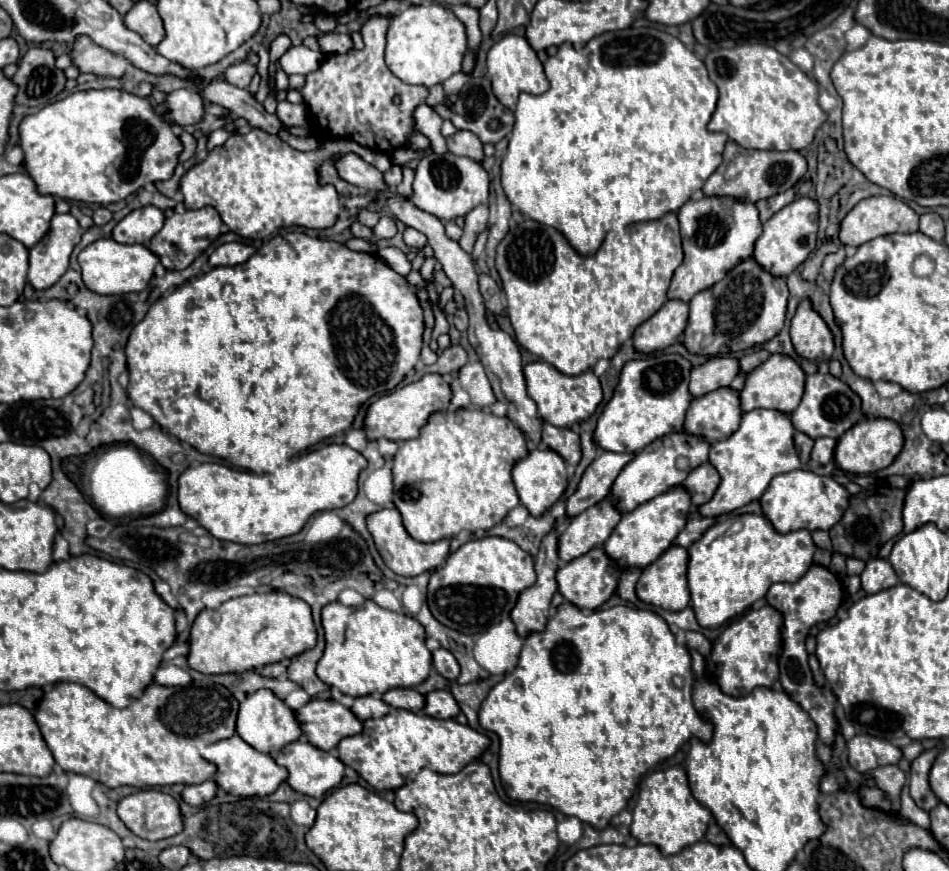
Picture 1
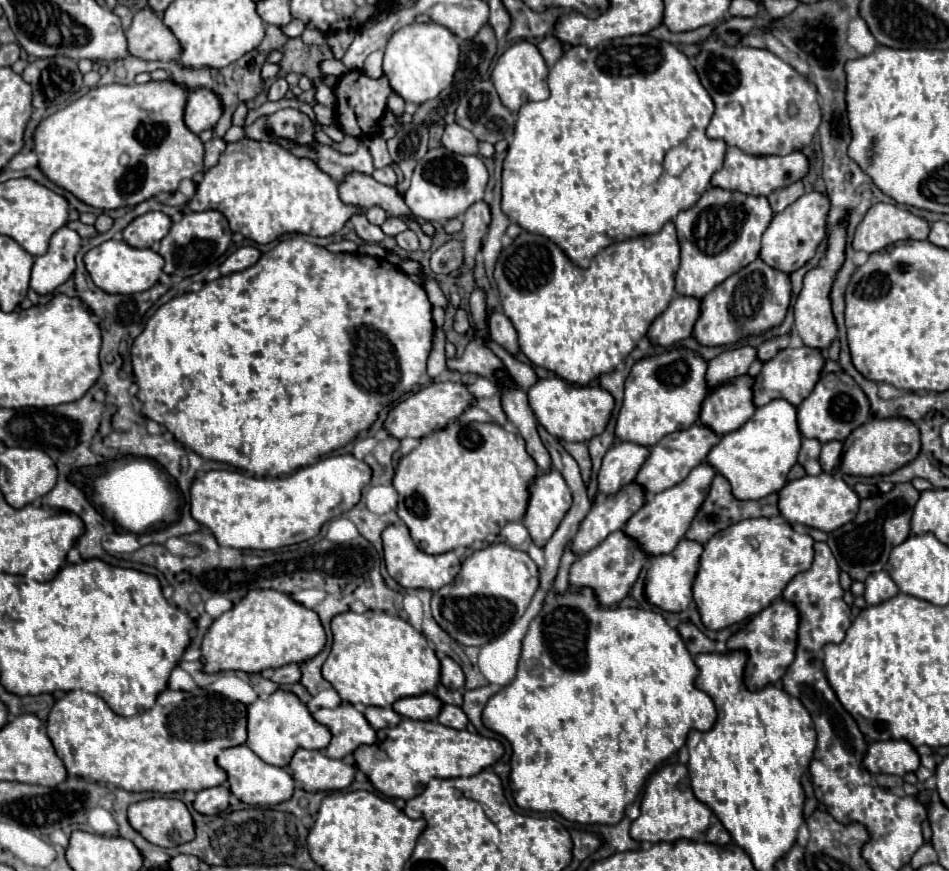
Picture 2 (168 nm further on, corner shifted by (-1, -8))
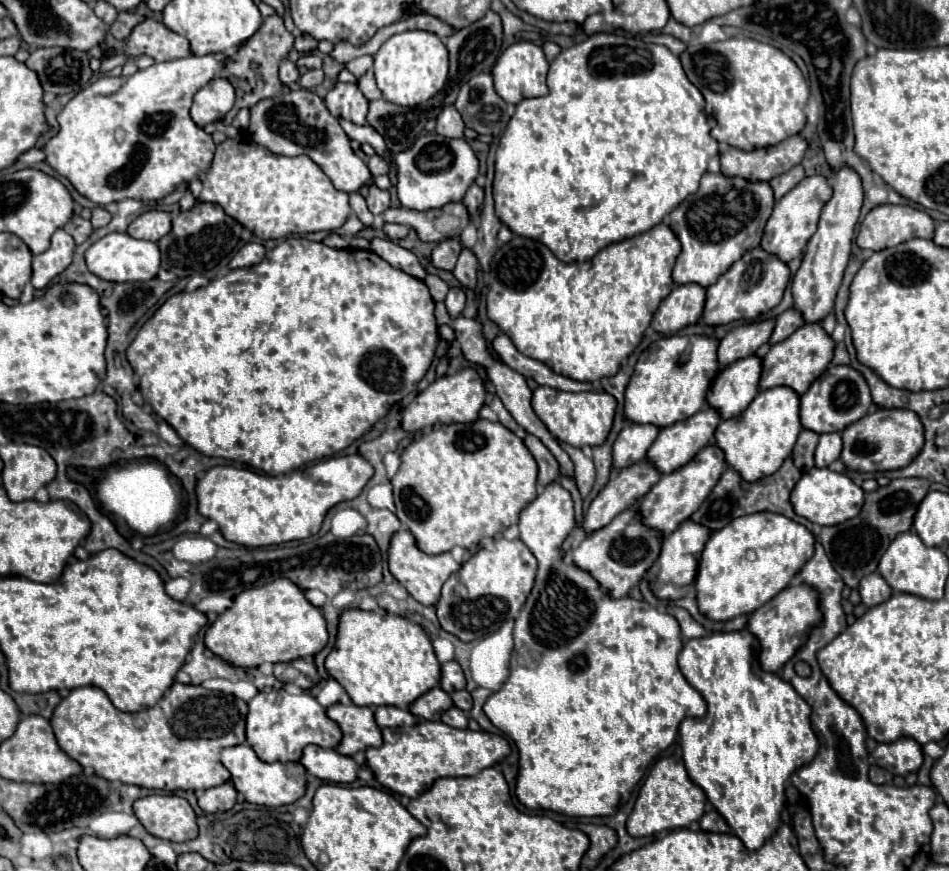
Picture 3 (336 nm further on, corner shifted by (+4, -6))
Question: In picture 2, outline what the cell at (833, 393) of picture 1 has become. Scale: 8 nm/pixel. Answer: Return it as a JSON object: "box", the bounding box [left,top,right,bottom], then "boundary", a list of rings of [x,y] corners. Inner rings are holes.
{"box":[798,372,870,442],"boundary":[[[830,372],[818,380],[812,394],[798,406],[798,428],[802,436],[820,442],[846,440],[846,436],[870,420],[870,404],[858,384],[844,372]]]}

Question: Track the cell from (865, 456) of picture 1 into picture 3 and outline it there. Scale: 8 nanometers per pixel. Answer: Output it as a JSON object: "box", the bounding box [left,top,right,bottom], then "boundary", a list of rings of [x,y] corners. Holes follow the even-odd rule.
{"box":[841,408,925,472],"boundary":[[[877,408],[869,412],[861,422],[853,422],[841,432],[843,452],[841,460],[849,470],[861,472],[885,472],[905,468],[913,462],[913,458],[921,452],[925,444],[923,422],[921,418],[905,408]]]}

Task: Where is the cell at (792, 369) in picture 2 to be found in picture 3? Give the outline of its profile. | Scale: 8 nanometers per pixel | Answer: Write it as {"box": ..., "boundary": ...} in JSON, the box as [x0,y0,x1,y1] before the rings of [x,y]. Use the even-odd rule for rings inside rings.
{"box":[761,324,835,394],"boundary":[[[805,324],[797,328],[789,338],[771,346],[769,354],[763,358],[763,374],[761,374],[761,390],[773,386],[789,386],[797,390],[797,394],[805,394],[805,390],[827,370],[835,352],[833,338],[823,330],[821,324]]]}

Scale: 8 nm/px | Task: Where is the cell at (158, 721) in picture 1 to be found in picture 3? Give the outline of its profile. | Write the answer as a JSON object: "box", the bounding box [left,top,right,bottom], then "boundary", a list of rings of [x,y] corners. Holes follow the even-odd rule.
{"box":[51,682,247,792],"boundary":[[[175,682],[153,708],[133,714],[117,710],[101,688],[83,686],[71,690],[69,696],[61,700],[61,704],[53,712],[51,726],[55,730],[61,750],[67,752],[81,766],[85,768],[91,766],[97,776],[111,782],[173,792],[173,790],[207,790],[231,778],[229,770],[219,762],[219,752],[225,746],[237,746],[245,742],[245,716],[247,702],[231,694],[207,690],[203,686],[193,684]]]}

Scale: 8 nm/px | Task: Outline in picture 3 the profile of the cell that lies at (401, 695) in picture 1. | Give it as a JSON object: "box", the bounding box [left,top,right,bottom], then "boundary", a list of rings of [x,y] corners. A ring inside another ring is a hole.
{"box":[411,686,453,720],"boundary":[[[437,686],[429,690],[427,694],[423,694],[421,698],[417,698],[415,704],[411,706],[411,712],[425,720],[441,720],[441,714],[449,710],[451,706],[453,706],[451,696]]]}

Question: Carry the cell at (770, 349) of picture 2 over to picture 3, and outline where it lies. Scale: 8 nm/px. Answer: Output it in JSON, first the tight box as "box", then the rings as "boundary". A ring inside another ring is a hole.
{"box":[769,308,805,344],"boundary":[[[789,308],[785,310],[779,318],[777,318],[777,326],[773,330],[773,336],[769,340],[769,344],[777,344],[781,340],[785,340],[789,334],[793,334],[799,326],[803,326],[805,320],[803,320],[803,314],[797,310],[797,308]]]}

